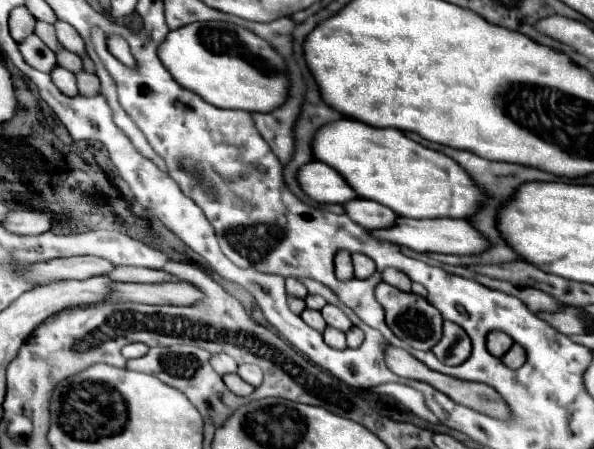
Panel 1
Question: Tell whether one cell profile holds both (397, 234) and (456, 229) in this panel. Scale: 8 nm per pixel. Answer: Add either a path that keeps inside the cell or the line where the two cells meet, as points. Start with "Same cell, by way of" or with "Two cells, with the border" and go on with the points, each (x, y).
Same cell, by way of (426, 236)

